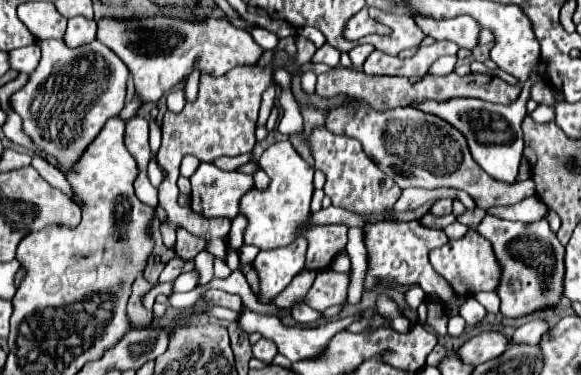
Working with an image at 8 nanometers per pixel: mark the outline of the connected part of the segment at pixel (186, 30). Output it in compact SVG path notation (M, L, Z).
M164 16L132 22L100 20L98 40L112 48L112 52L116 52L124 64L136 64L132 66L132 76L136 84L136 96L142 102L158 102L162 94L184 82L194 68L198 68L202 74L224 76L234 66L254 64L262 54L262 48L248 32L232 26L228 20L214 18L206 22L184 22Z

